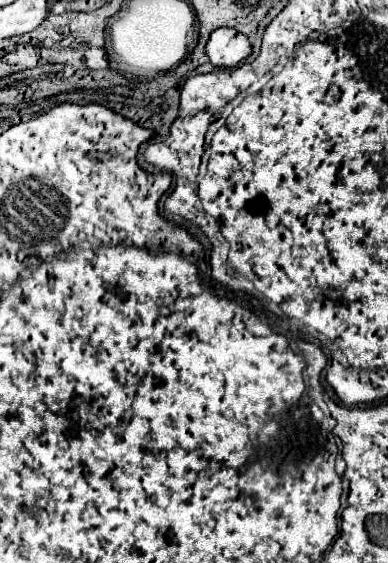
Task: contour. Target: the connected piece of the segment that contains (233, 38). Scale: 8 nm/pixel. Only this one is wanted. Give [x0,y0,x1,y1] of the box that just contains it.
[207,27,251,67]

